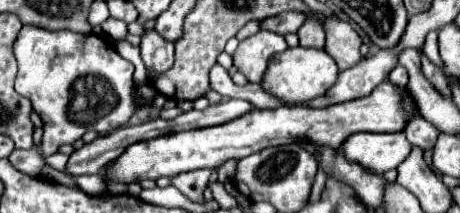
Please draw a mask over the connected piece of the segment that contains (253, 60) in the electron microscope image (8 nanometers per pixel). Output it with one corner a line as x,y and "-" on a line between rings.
260,30
258,34
246,38
240,42
238,50
234,52
234,66
246,74
250,82
260,82
264,78
264,72
268,68
270,56
284,52
288,48
286,40
268,30

